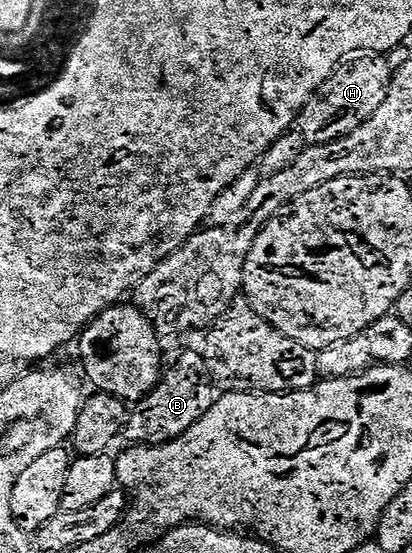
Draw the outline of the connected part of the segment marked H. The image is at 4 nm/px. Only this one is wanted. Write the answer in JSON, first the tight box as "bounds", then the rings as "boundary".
{"bounds":[298,55,394,145],"boundary":[[[356,55],[334,70],[299,115],[298,132],[308,140],[309,145],[330,143],[350,135],[350,131],[362,127],[362,123],[366,123],[366,119],[370,119],[374,111],[386,103],[394,76],[394,65],[388,60],[384,55]]]}

